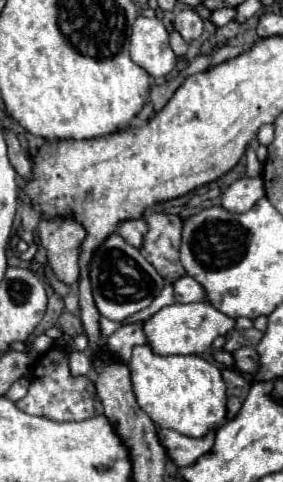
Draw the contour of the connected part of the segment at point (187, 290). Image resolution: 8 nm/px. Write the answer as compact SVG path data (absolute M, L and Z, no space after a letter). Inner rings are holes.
M189 275L179 277L177 281L171 283L173 285L173 293L175 293L175 301L177 303L193 303L193 301L203 301L205 291L203 287Z

